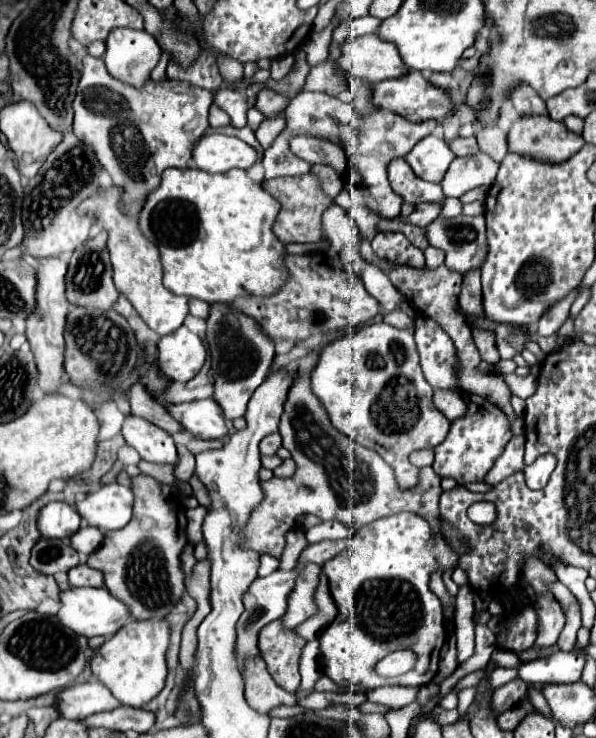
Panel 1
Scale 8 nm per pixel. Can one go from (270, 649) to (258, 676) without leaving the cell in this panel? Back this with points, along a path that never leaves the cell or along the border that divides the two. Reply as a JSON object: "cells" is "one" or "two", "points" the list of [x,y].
{"cells":"two","points":[[260,655],[265,661],[267,670],[273,677],[273,680],[281,688],[287,690],[287,692],[297,692]]}

